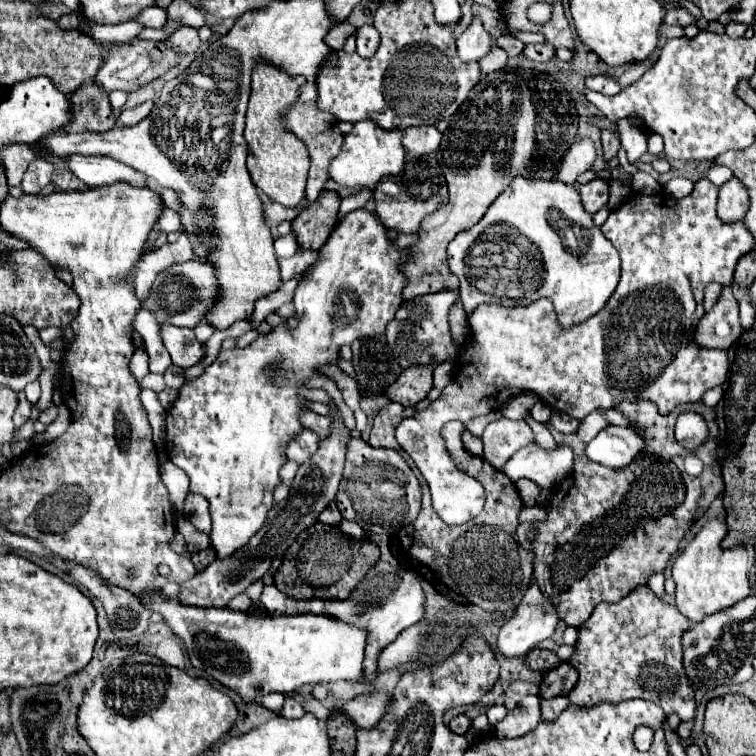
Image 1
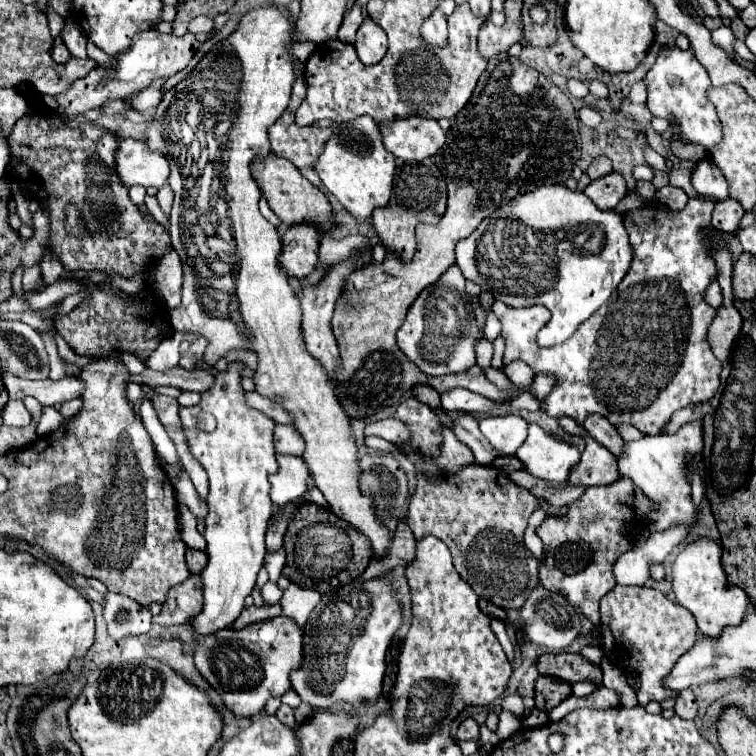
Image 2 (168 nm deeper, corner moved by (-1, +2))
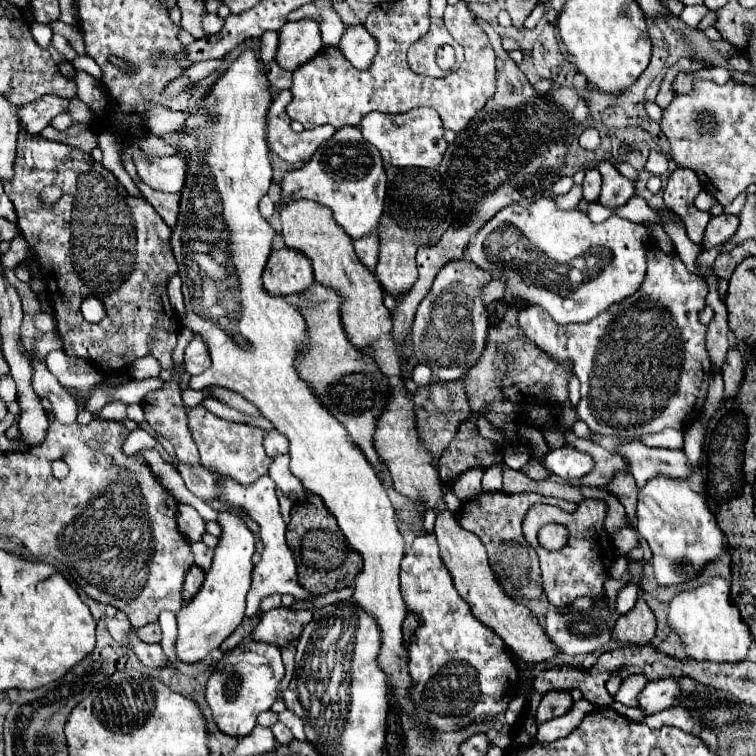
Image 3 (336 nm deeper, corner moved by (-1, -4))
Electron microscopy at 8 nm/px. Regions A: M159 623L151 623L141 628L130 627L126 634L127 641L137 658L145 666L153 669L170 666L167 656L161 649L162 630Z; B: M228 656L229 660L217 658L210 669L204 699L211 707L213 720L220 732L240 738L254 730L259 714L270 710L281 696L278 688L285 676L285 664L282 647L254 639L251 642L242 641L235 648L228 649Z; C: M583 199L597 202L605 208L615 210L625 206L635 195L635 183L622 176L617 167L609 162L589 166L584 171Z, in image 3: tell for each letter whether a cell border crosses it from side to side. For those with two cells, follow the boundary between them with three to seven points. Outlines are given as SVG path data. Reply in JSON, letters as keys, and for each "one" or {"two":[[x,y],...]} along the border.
{"A":{"two":[[137,629],[137,635],[143,641],[158,643]]},"B":"one","C":{"two":[[595,166],[595,169],[601,176],[601,187],[596,201]]}}

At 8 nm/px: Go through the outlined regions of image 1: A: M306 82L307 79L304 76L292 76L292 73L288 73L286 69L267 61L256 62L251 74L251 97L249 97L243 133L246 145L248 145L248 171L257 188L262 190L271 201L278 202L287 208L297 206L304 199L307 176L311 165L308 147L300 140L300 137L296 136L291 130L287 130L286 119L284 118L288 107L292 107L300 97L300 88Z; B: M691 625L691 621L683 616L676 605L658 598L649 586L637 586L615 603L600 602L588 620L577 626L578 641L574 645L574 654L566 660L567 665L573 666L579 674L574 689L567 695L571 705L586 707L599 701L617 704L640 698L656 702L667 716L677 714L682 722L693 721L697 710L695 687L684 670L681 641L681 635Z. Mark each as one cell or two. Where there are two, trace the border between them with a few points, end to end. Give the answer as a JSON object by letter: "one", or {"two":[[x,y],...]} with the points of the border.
{"A":"one","B":"one"}

